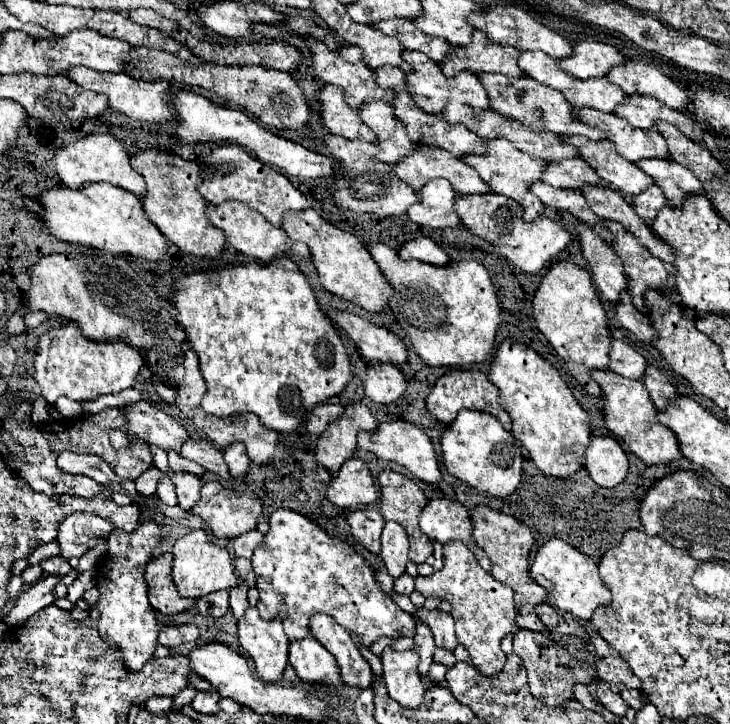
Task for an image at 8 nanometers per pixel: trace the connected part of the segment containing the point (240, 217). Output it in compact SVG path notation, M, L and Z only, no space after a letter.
M240 201L208 205L208 219L212 221L212 225L224 229L224 233L228 237L228 243L232 247L236 247L246 257L254 257L262 263L270 263L276 255L290 251L292 239L286 237L284 229L274 227L268 219L260 217L260 213L256 213L254 209L248 209L248 205L242 205Z

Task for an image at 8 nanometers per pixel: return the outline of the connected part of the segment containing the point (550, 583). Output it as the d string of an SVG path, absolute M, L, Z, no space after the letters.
M552 537L538 547L534 563L530 565L530 577L550 591L554 607L558 607L562 613L570 613L574 619L590 619L598 605L608 605L610 601L608 587L598 575L598 565L594 559L558 537Z

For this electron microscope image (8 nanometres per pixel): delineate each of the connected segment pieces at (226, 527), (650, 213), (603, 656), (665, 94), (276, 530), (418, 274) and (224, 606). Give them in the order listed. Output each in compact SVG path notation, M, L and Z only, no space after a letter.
M204 481L200 495L202 495L200 501L194 505L190 513L202 517L210 525L216 537L234 539L250 529L256 529L258 517L262 515L262 501L258 495L250 491L242 491L242 489L228 489L220 481Z
M652 185L652 187L648 187L646 191L642 191L640 195L632 197L632 205L634 205L636 213L638 213L646 223L652 223L652 221L656 219L658 211L668 205L668 199L664 197L664 191L662 191L658 185Z
M592 633L592 643L596 647L596 667L598 677L610 685L612 691L620 693L624 689L640 689L640 679L632 673L628 663L608 645L598 633Z
M626 61L620 67L612 67L606 79L610 79L614 85L620 85L620 89L624 89L628 95L650 95L676 111L690 109L686 91L662 75L656 67L638 61Z
M276 509L268 521L270 521L270 531L266 533L266 541L254 551L252 557L254 573L258 577L258 591L260 591L260 599L256 607L262 619L268 621L272 617L280 617L290 641L298 641L310 635L308 621L318 611L332 615L346 631L358 633L358 637L366 647L370 647L380 637L414 637L416 633L414 617L402 611L386 593L382 593L370 563L366 563L366 559L358 555L350 545L342 543L338 537L328 535L312 519L292 509Z
M370 243L368 251L378 263L384 277L396 289L396 295L390 299L390 311L394 313L400 327L406 331L410 343L414 345L416 353L424 359L424 363L428 363L430 367L446 367L446 365L468 367L484 363L494 355L496 331L502 319L500 319L498 295L484 265L480 265L478 261L460 261L460 263L452 261L450 265L436 267L420 261L404 261L398 257L398 253L392 247L384 243Z
M216 591L208 597L200 597L196 601L196 607L202 615L210 617L222 617L228 613L228 591Z

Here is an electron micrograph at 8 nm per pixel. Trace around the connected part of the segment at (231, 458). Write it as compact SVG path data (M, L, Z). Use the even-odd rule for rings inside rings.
M232 443L228 449L224 449L224 461L228 463L232 477L248 477L252 471L252 463L244 443Z

